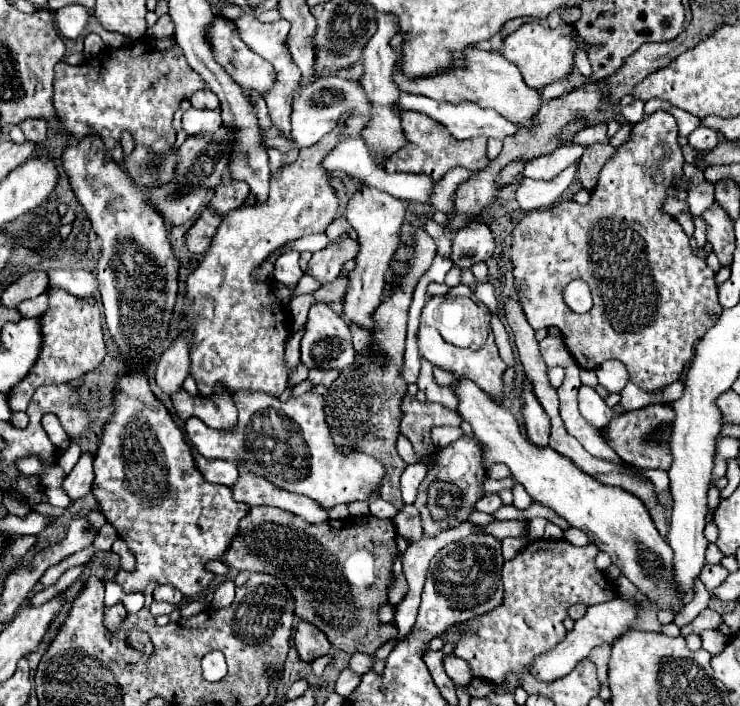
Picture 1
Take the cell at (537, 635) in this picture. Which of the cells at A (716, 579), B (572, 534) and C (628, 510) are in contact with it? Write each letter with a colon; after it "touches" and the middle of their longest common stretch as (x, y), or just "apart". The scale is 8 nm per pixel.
A: apart
B: touches (573, 544)
C: touches (596, 546)

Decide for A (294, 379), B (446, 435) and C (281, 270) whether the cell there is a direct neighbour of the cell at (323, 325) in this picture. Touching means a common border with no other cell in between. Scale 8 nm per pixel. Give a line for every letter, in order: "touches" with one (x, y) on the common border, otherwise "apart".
A: touches (304, 364)
B: apart
C: apart

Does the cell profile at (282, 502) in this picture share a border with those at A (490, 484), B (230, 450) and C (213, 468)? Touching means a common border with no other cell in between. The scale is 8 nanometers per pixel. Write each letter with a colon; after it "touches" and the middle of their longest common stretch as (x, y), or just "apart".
A: apart
B: touches (282, 487)
C: touches (237, 476)

